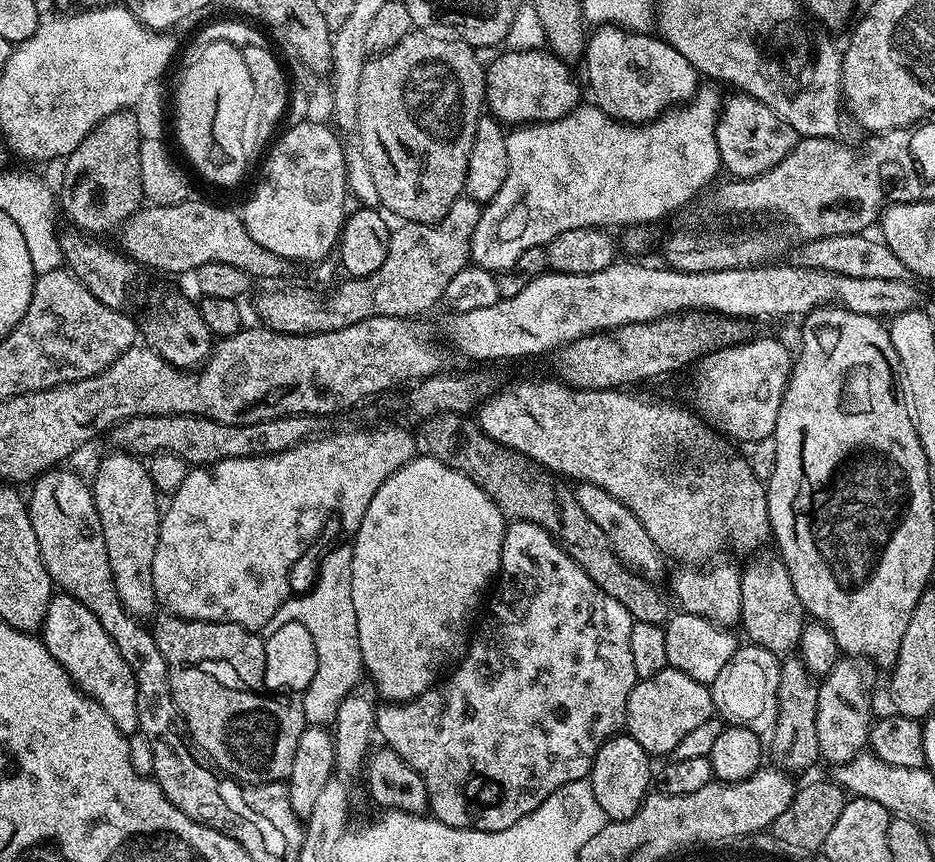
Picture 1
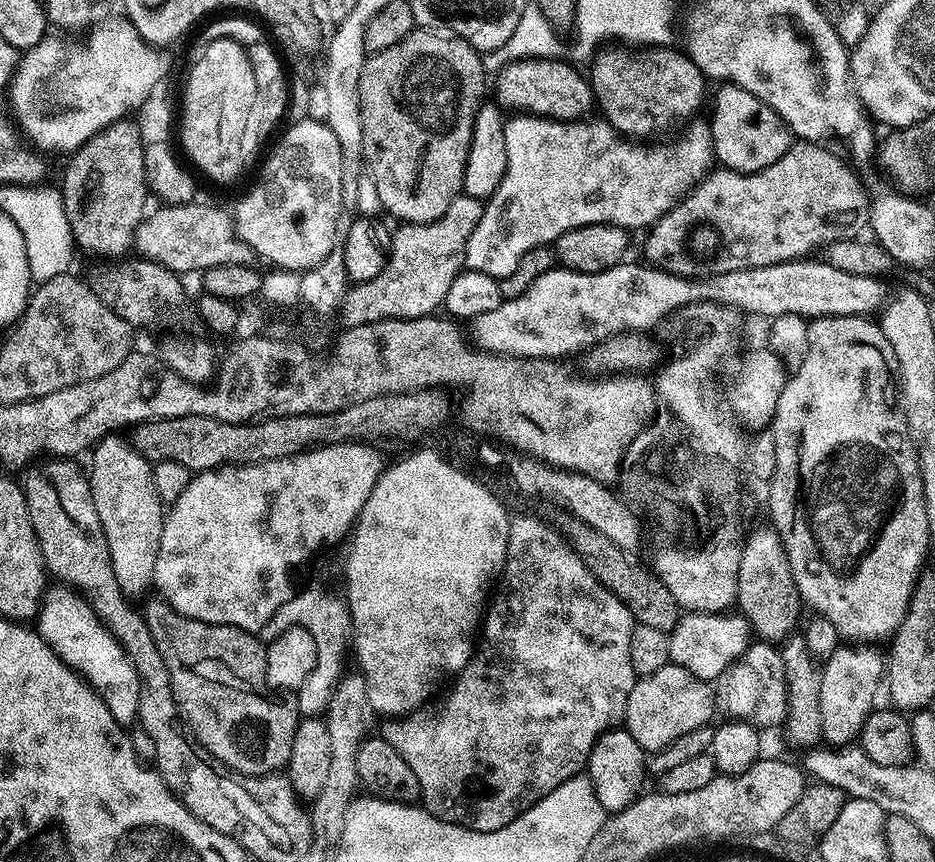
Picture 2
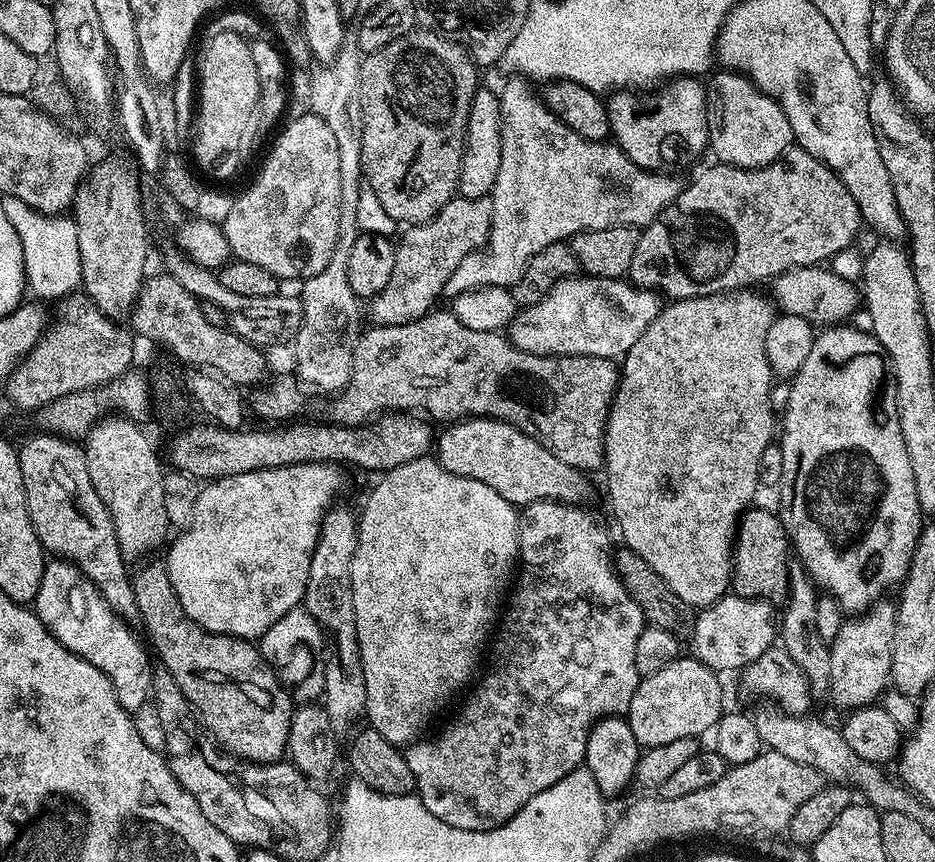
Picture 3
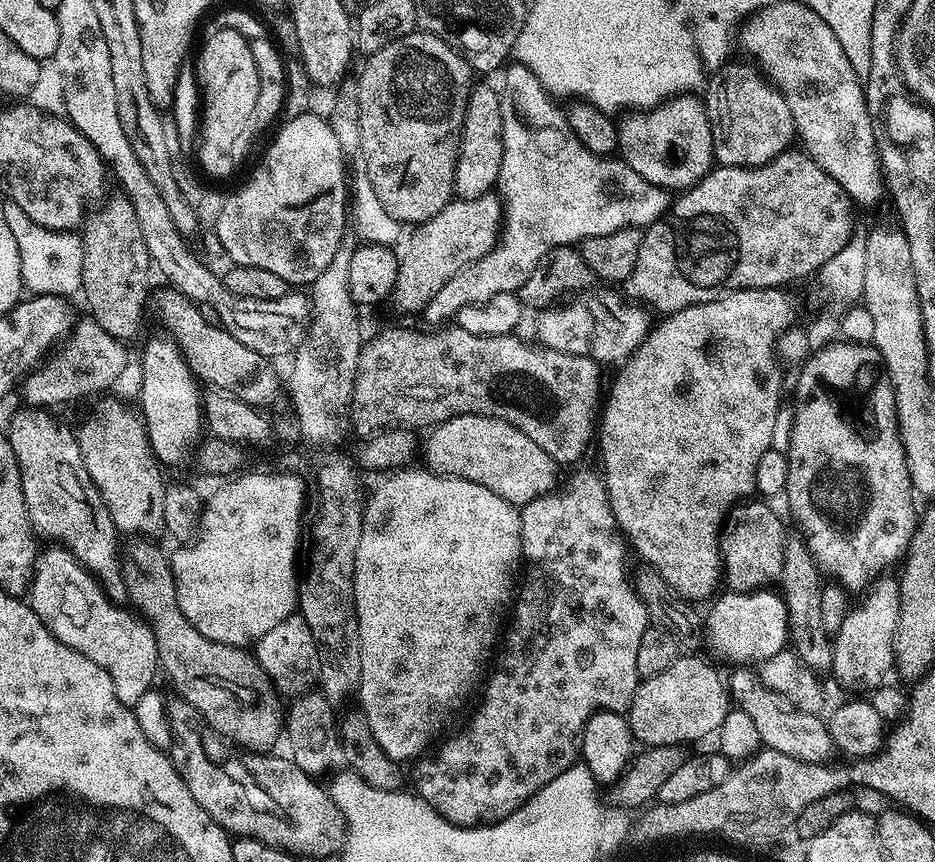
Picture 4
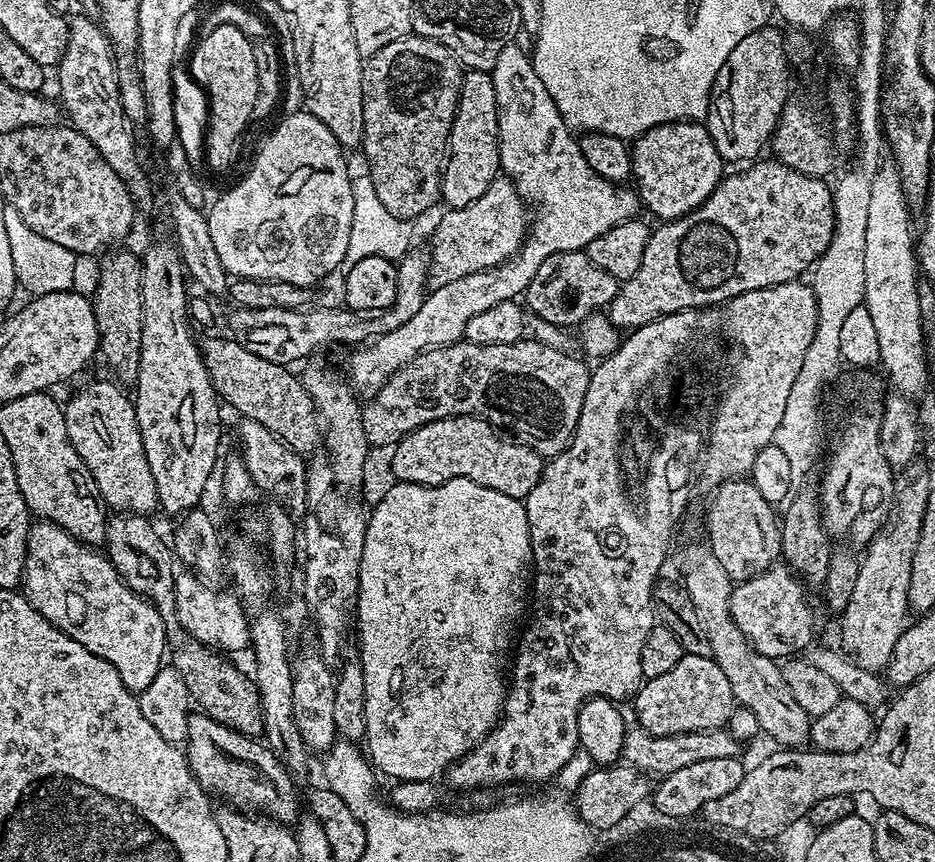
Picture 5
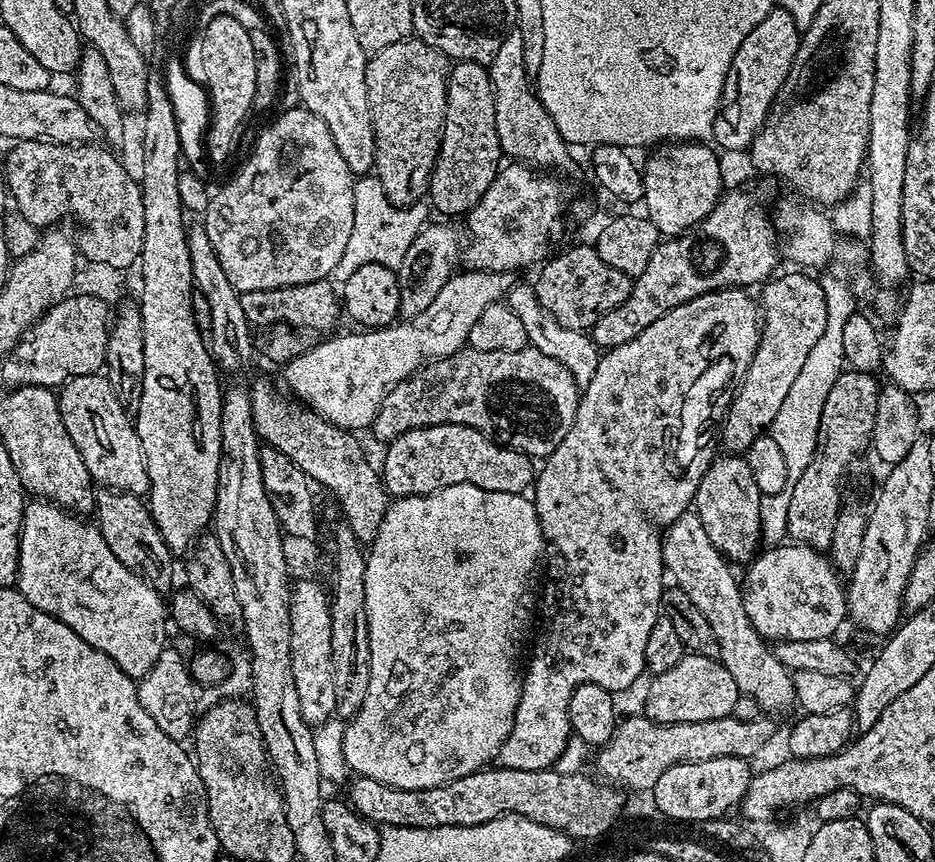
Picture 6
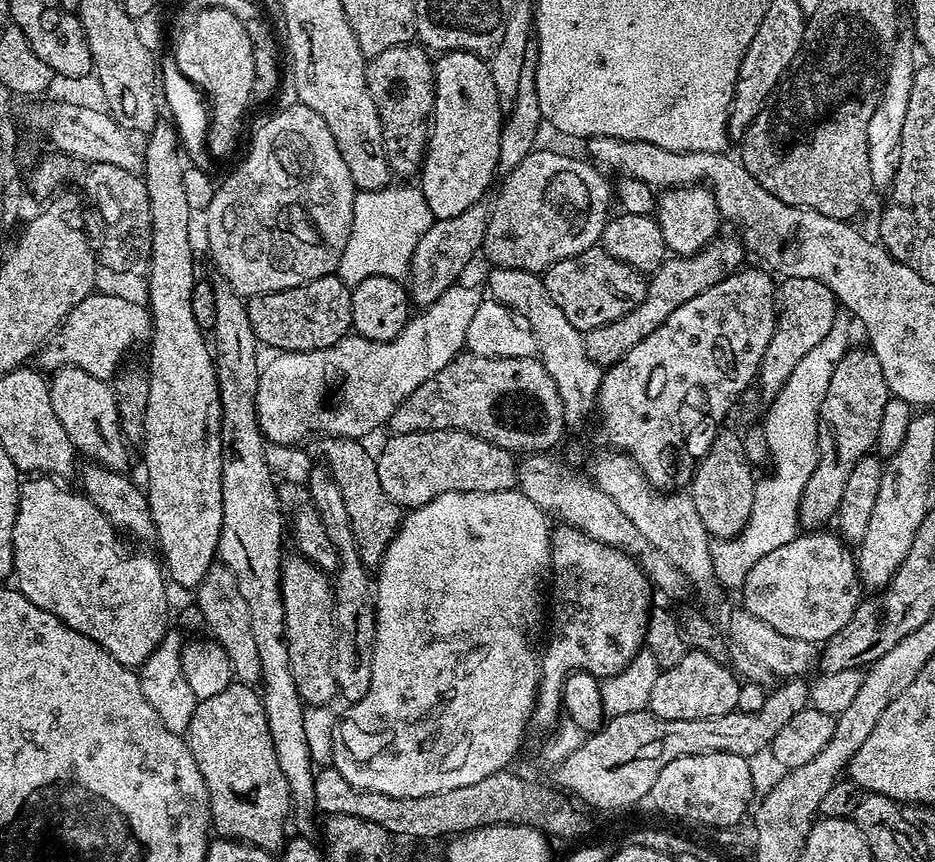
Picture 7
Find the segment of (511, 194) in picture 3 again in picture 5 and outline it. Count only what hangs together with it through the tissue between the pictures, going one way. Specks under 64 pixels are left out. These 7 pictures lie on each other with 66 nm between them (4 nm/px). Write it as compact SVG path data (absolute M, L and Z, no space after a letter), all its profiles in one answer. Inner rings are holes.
M513 42L504 47L502 54L498 54L494 62L491 74L494 82L494 98L498 106L500 171L512 181L518 194L534 209L530 216L524 245L497 268L466 274L466 278L458 278L458 282L450 282L441 288L432 288L427 293L424 305L418 310L418 314L404 326L357 347L353 351L357 352L348 360L349 373L347 372L350 383L357 393L376 393L401 366L410 363L421 352L426 352L430 348L440 348L444 344L455 344L457 340L464 339L466 322L470 322L474 314L482 314L482 310L490 310L490 306L498 306L498 302L523 297L524 291L530 286L530 278L534 278L538 266L542 266L542 262L546 262L550 254L587 249L588 244L594 242L594 238L598 238L598 234L606 234L606 230L622 222L637 219L639 212L636 211L641 211L642 201L631 187L628 189L624 184L615 184L613 180L602 178L602 174L594 171L590 162L586 162L580 149L579 139L564 121L564 115L560 113L558 106L554 106L546 86L542 86L542 78L538 78L534 70L531 55L525 49L523 52L518 45L519 43Z

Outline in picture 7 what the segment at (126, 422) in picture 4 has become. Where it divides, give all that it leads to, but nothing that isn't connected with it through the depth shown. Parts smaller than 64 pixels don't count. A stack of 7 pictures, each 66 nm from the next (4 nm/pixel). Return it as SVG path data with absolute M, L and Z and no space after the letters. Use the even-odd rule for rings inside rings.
M58 368L51 373L48 389L54 414L58 414L58 422L62 422L62 430L66 430L77 453L81 457L89 456L89 461L101 464L103 468L123 473L127 469L130 445L124 439L118 422L113 385L94 378L94 374L81 368Z

